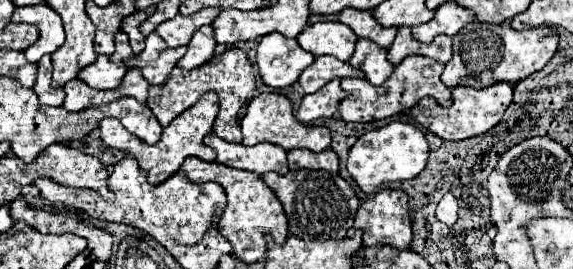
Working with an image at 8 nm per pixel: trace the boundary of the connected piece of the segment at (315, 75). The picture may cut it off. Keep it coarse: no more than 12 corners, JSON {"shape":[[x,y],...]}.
{"shape":[[318,56],[298,78],[312,94],[332,78],[364,78],[334,56]]}

